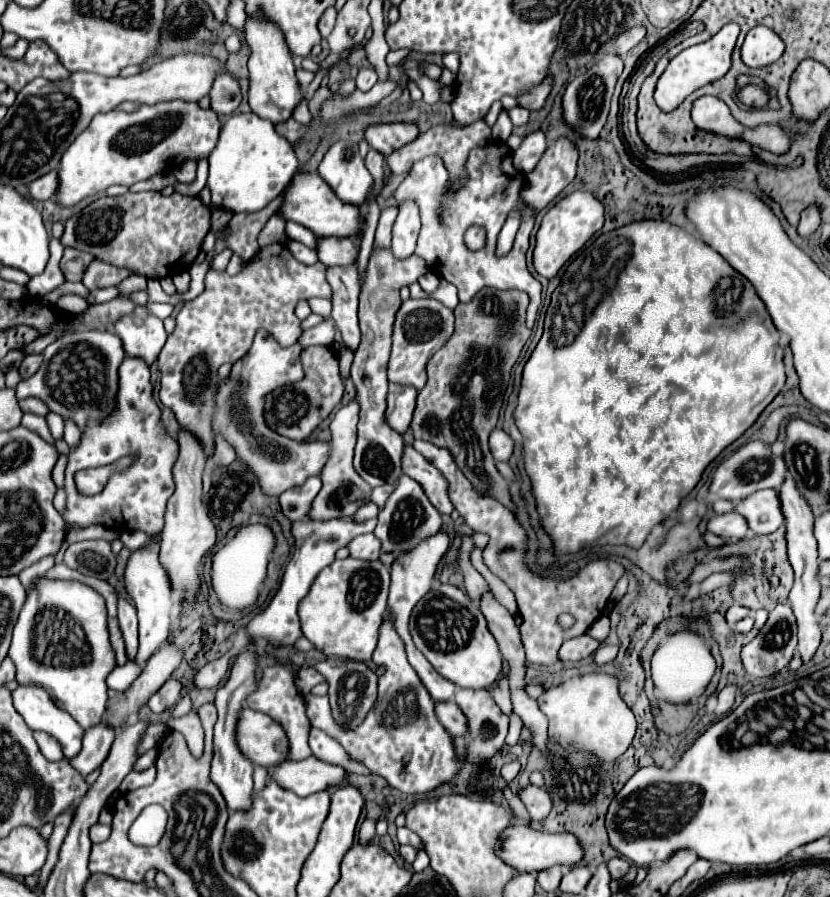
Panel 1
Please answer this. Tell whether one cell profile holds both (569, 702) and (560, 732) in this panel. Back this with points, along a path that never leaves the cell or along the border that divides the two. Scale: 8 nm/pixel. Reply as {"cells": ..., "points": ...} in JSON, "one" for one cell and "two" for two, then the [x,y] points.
{"cells":"one","points":[[561,716]]}

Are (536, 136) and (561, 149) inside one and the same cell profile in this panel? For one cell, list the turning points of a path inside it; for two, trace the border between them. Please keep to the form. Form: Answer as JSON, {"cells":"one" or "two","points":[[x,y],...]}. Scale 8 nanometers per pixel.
{"cells":"two","points":[[525,174],[530,173],[537,166],[537,163],[541,160],[543,153],[545,153],[545,151],[547,150],[548,144]]}

